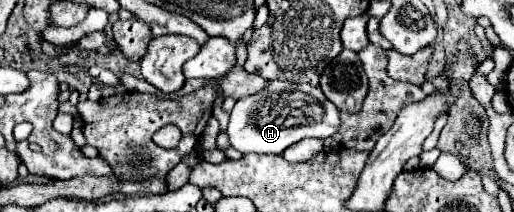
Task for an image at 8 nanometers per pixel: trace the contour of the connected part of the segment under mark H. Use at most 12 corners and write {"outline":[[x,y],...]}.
{"outline":[[270,80],[230,112],[230,146],[282,154],[330,138],[338,108],[320,88]]}

